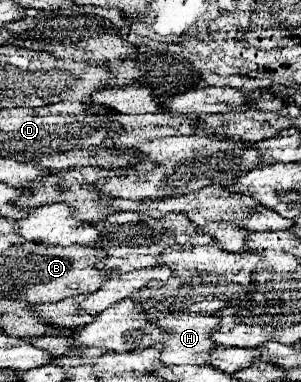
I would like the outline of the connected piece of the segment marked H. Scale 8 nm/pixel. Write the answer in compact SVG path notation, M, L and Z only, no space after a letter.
M146 314L146 320L156 324L164 338L160 340L160 362L162 364L206 364L208 354L216 348L216 344L210 340L210 334L218 328L220 318L216 316L200 316L200 314Z

